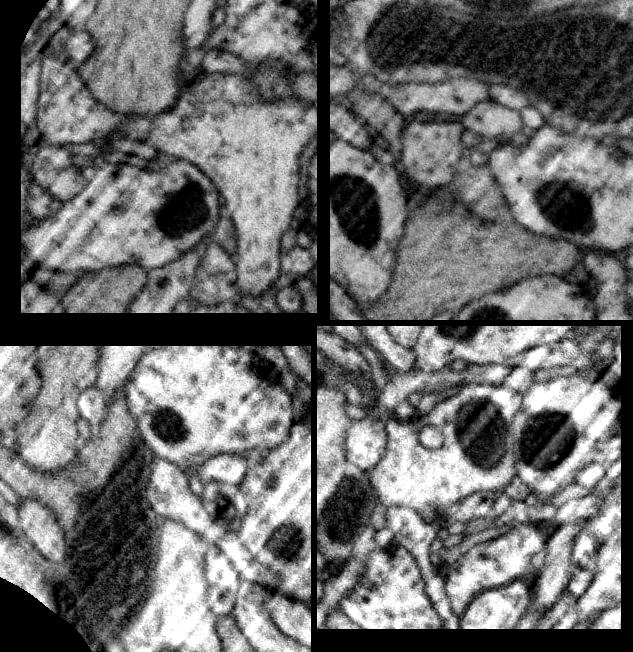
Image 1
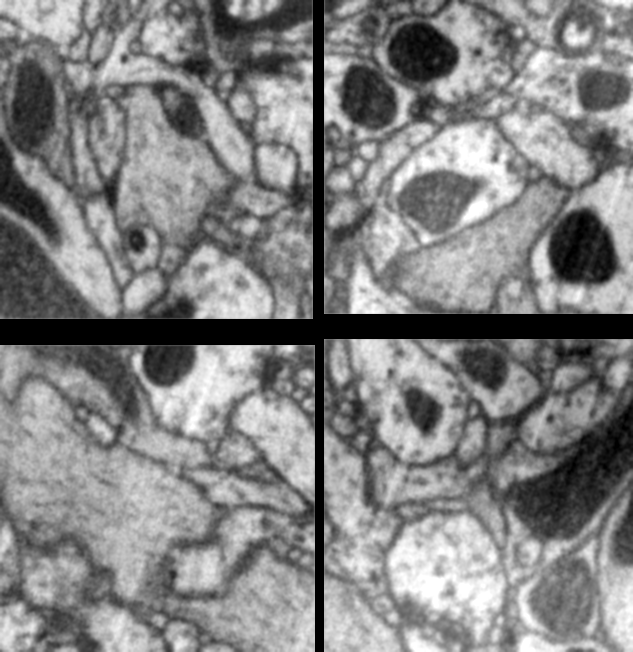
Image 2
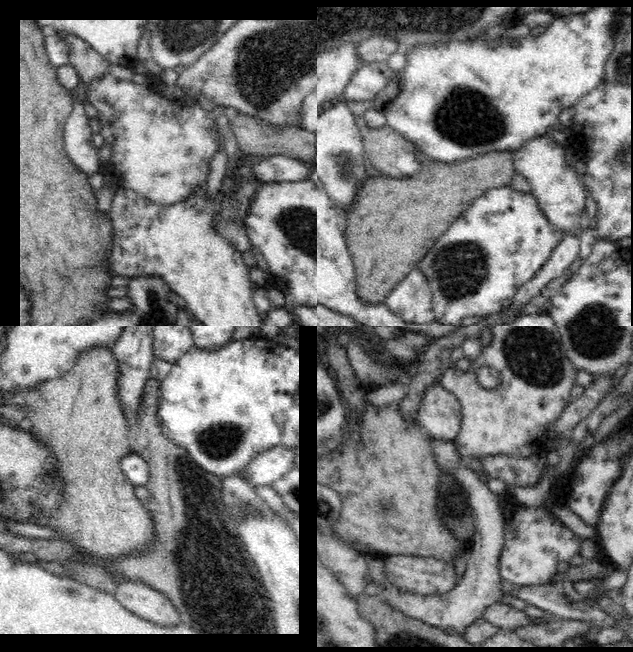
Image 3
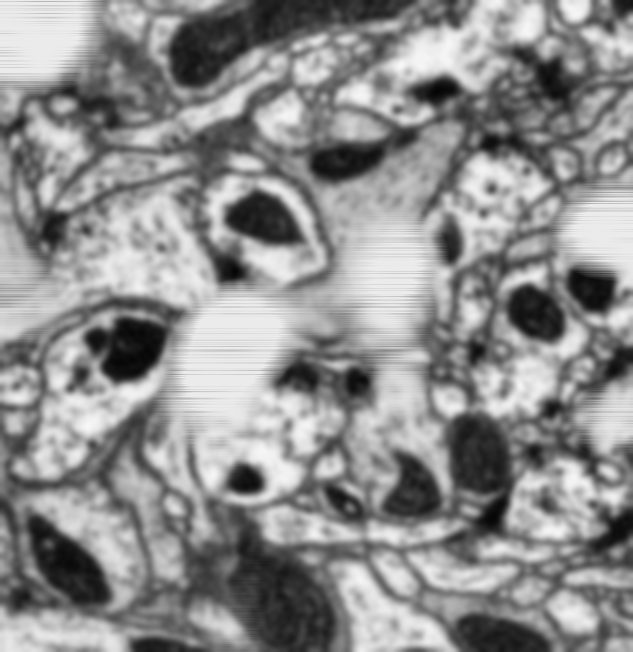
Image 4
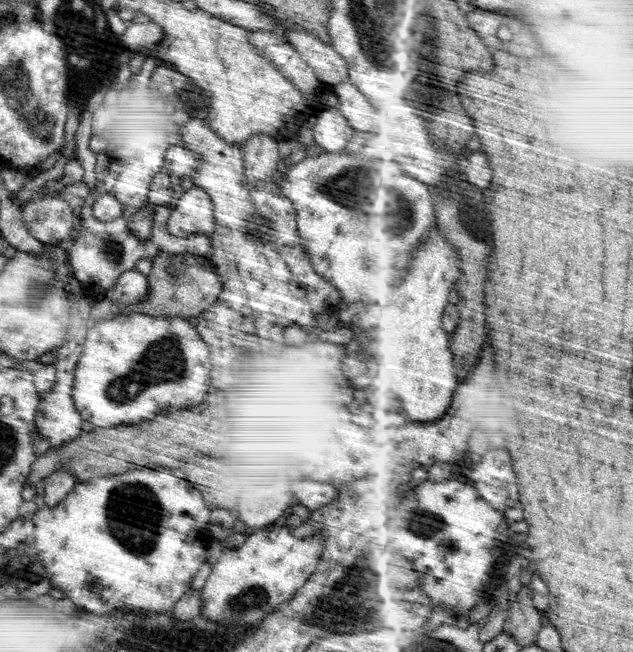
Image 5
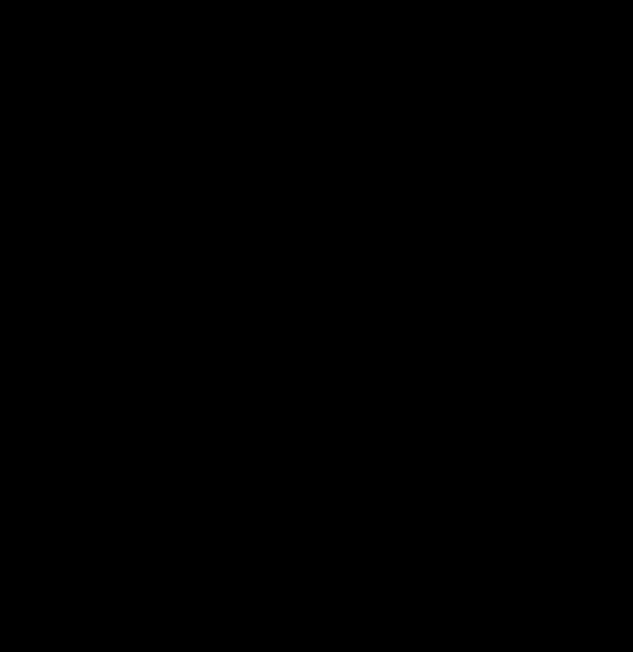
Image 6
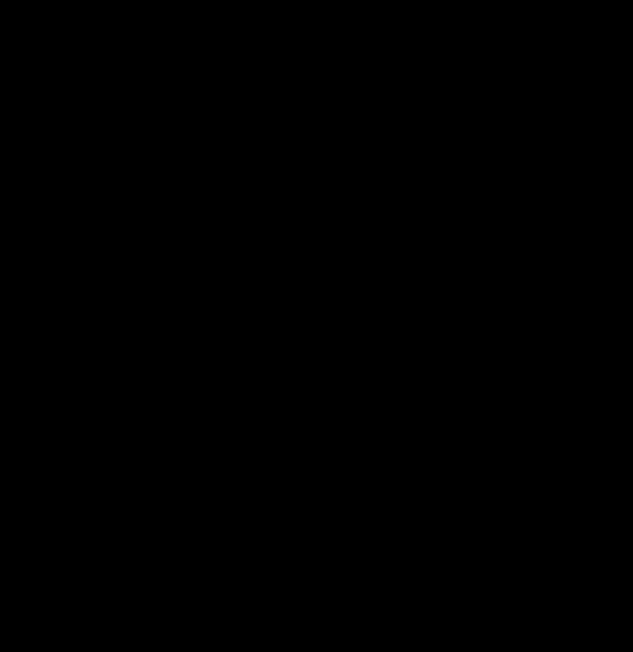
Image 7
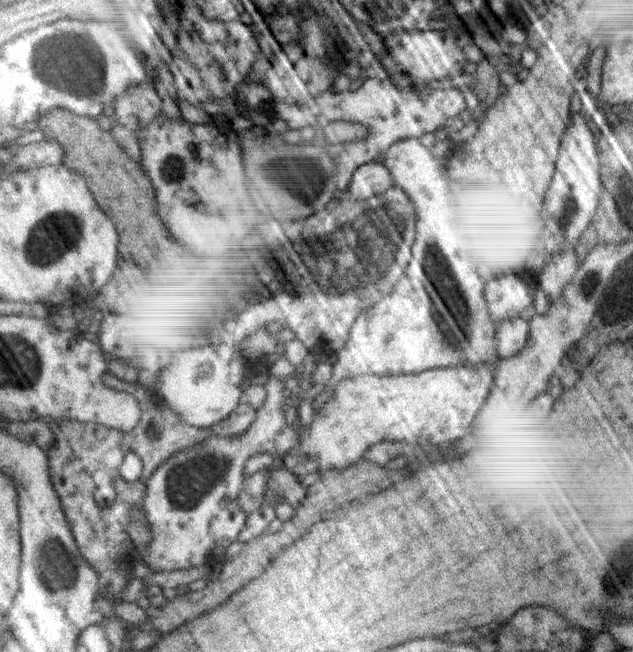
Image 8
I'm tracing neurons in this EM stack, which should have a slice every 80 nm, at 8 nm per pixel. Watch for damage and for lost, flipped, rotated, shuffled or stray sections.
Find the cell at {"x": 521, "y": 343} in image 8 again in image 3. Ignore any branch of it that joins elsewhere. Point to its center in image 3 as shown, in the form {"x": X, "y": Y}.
{"x": 265, "y": 470}

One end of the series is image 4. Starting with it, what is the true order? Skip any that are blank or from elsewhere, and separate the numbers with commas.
4, 1, 3, 2, 5, 8

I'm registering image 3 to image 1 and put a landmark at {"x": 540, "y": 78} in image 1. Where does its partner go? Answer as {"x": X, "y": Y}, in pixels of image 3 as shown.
{"x": 389, "y": 20}

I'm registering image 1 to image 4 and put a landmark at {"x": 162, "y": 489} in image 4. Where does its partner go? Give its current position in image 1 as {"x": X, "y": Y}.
{"x": 88, "y": 378}

